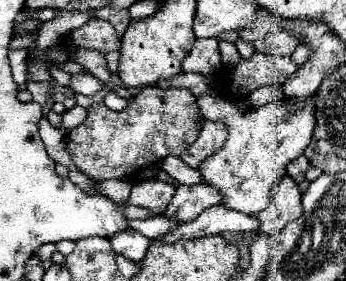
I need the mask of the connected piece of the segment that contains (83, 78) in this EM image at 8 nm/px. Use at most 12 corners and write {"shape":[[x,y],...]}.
{"shape":[[83,71],[71,77],[71,89],[95,95],[103,89],[93,73]]}

